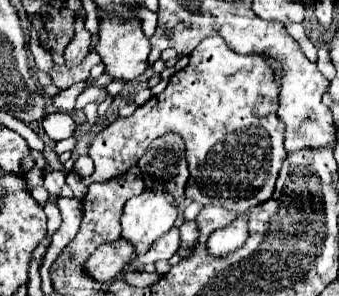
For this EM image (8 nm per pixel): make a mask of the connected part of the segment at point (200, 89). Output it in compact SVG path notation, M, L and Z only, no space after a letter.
M219 36L205 38L191 54L191 62L171 76L163 94L153 96L131 116L119 116L93 138L89 156L95 162L95 172L81 179L82 184L107 182L125 174L137 164L153 138L169 130L179 132L187 148L189 178L199 178L199 170L219 174L217 186L191 180L185 188L185 196L201 204L219 200L223 208L241 208L241 228L225 228L225 236L209 238L207 252L215 258L235 252L249 238L249 212L273 196L277 174L287 158L283 148L283 124L275 116L279 84L275 84L275 72L269 60L271 58L265 54L237 54Z

